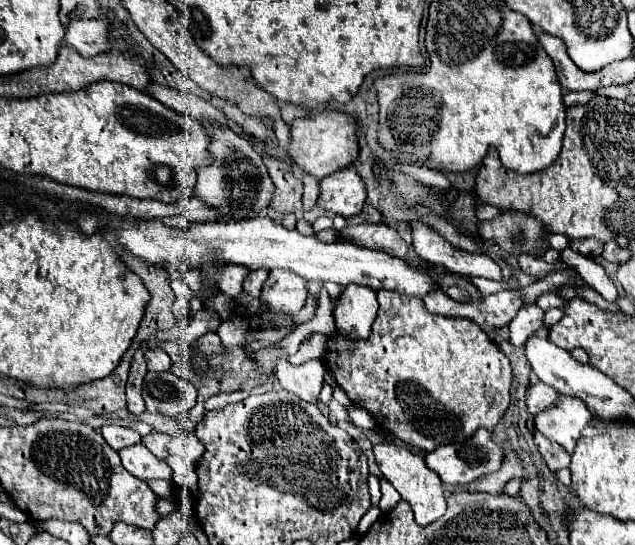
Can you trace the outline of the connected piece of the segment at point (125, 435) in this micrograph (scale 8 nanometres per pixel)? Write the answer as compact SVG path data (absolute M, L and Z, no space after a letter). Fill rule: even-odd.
M104 425L102 429L100 429L100 433L102 433L102 437L106 439L106 443L112 447L112 449L122 449L122 447L126 447L126 445L132 445L132 443L138 443L142 437L136 433L136 431L132 431L132 429L128 429L128 427L120 427L120 425Z

